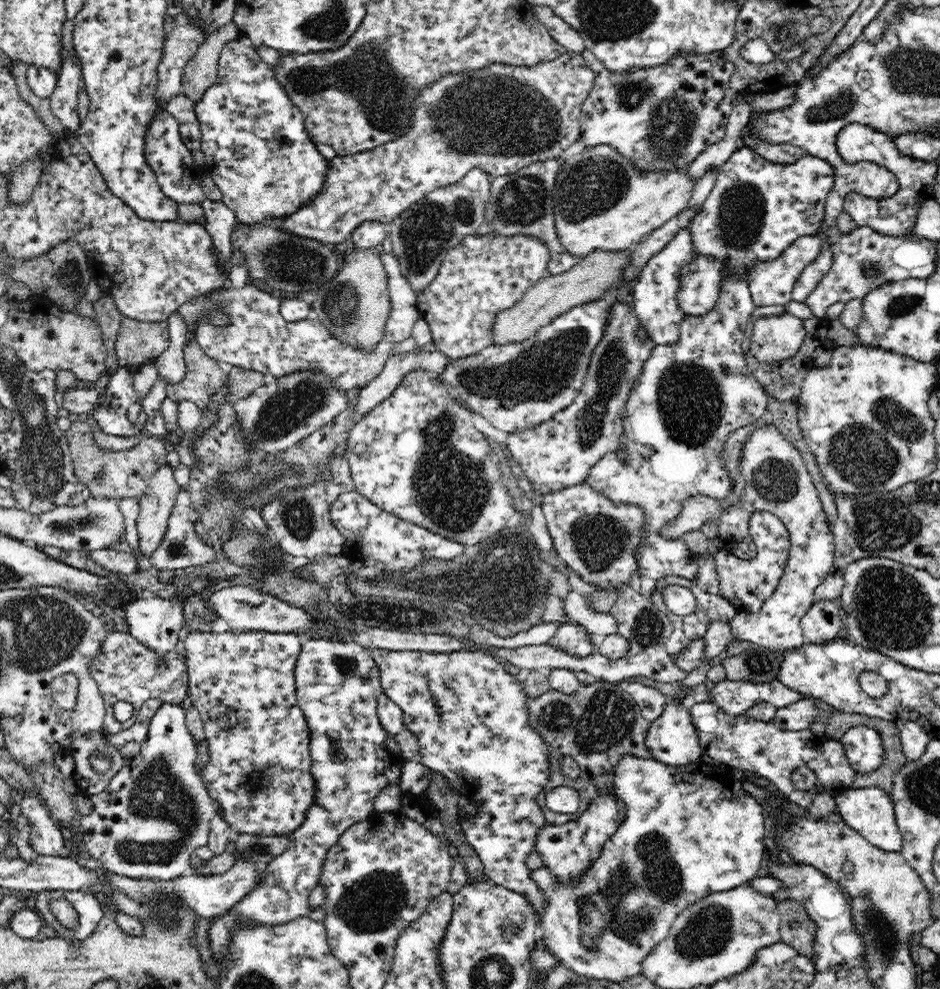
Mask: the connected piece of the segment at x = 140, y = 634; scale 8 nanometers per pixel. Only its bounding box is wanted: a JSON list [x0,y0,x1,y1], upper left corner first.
[122,595,183,654]

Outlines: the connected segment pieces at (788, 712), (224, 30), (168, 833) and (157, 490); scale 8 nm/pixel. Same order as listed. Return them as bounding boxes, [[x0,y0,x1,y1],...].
[[773,696,818,732],[183,21,240,103],[80,701,221,881],[136,464,180,563]]

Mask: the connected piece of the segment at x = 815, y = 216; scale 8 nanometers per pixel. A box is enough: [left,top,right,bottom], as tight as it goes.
[585,147,835,598]

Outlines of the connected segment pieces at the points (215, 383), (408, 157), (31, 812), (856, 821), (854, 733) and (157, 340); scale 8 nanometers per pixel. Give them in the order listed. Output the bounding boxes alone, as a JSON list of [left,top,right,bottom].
[[166,342,227,408],[269,52,595,245],[19,790,75,858],[834,786,903,853],[839,724,886,774],[115,318,168,367]]

